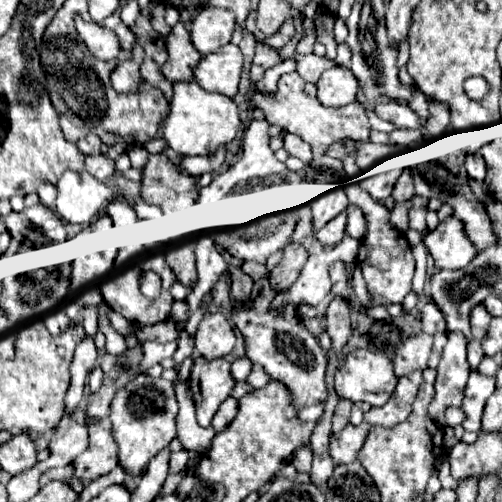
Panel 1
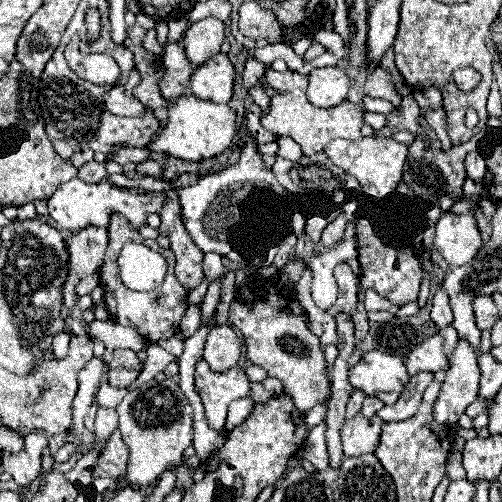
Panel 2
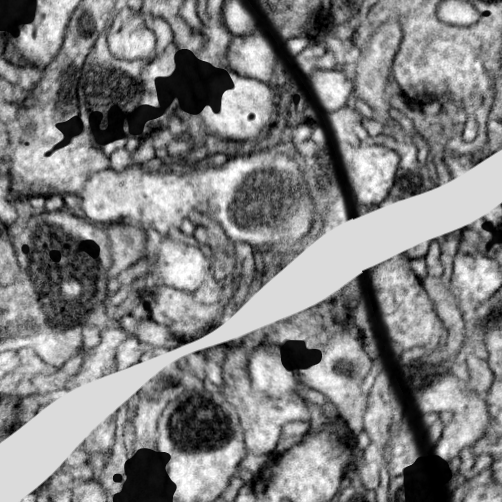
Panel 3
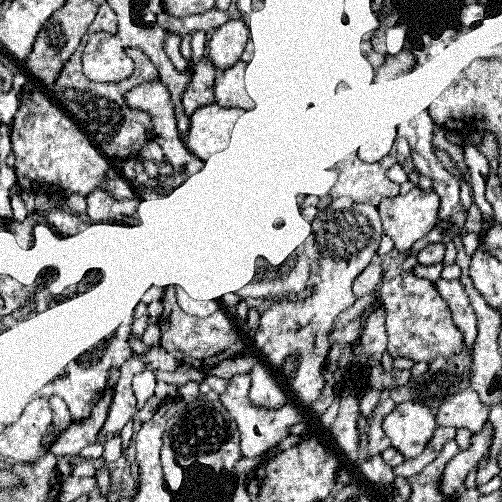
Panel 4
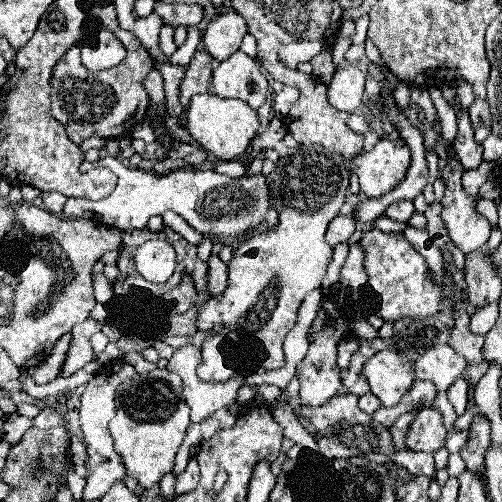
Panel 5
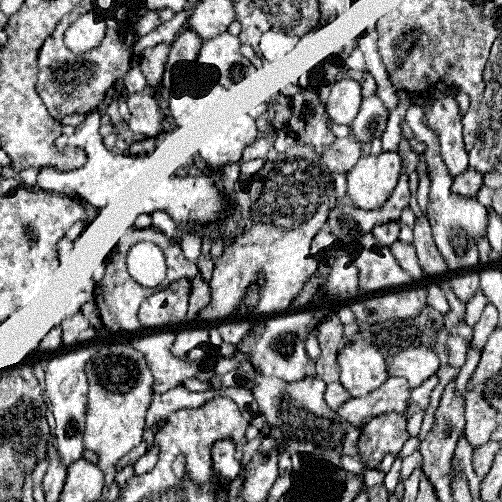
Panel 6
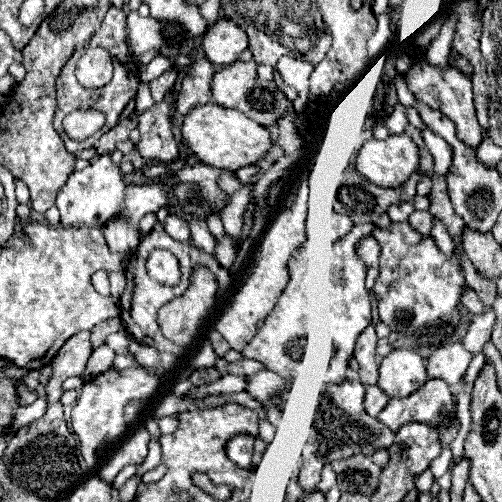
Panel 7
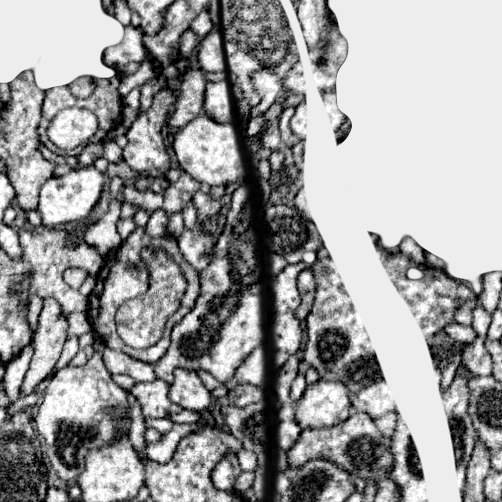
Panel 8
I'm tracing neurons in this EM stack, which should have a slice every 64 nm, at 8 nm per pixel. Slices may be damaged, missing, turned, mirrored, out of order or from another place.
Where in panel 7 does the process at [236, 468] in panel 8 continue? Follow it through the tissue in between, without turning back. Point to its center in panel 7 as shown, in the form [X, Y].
[240, 452]

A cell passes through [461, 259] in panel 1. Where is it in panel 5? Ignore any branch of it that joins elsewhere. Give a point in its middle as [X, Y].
[467, 230]

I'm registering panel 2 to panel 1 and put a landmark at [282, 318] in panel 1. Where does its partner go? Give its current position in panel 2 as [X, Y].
[288, 323]

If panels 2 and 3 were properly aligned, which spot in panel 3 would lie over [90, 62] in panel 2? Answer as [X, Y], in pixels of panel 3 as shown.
[129, 40]

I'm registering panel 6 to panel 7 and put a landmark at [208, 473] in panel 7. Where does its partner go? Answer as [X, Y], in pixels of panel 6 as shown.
[193, 468]

